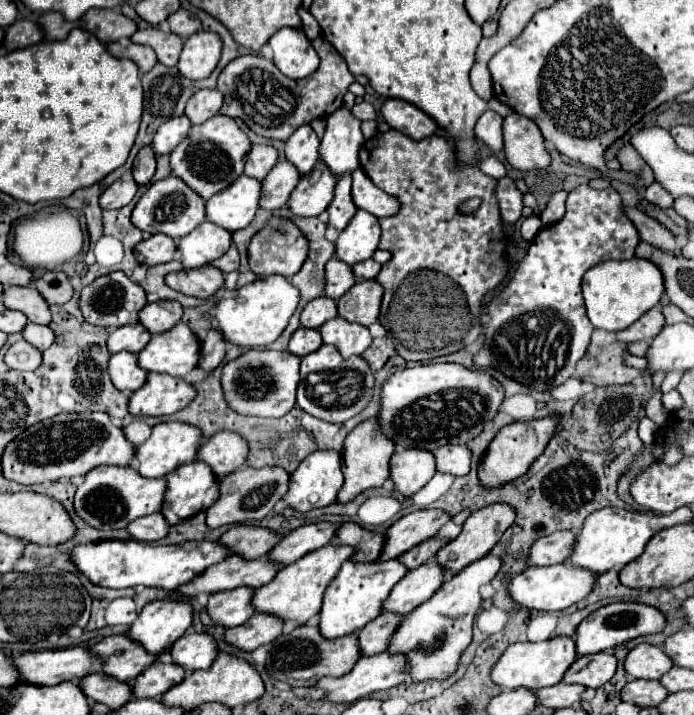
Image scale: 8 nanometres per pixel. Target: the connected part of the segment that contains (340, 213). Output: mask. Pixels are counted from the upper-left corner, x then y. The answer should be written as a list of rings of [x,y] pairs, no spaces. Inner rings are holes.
[[[342,175],[338,179],[338,183],[336,183],[334,199],[328,205],[328,225],[338,229],[338,231],[342,231],[348,225],[348,221],[354,217],[354,213],[356,213],[356,205],[352,201],[350,187],[352,187],[352,177]]]

